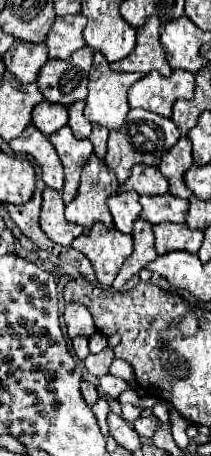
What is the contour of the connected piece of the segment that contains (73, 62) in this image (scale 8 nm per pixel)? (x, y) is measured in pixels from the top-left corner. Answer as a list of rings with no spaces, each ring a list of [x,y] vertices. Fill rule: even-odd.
[[[83,47],[71,55],[69,61],[47,61],[37,77],[39,91],[51,103],[71,105],[87,97],[89,73],[93,67],[93,49]]]

